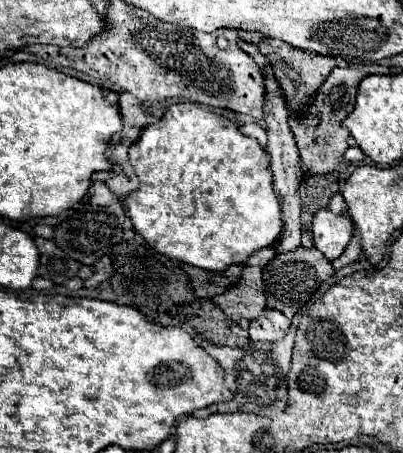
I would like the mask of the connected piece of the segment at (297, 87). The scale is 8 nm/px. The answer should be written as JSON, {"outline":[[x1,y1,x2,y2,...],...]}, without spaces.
{"outline":[[262,38,258,42,258,48,272,62,274,76,286,96,290,112,302,110,306,106,306,100,310,100,310,96,314,96,314,92,318,90,318,84,322,84,322,80,326,80,326,76,336,66,336,62,330,56,320,56,314,52,298,52,296,48,288,48,286,44,282,44,282,40,274,38]]}

